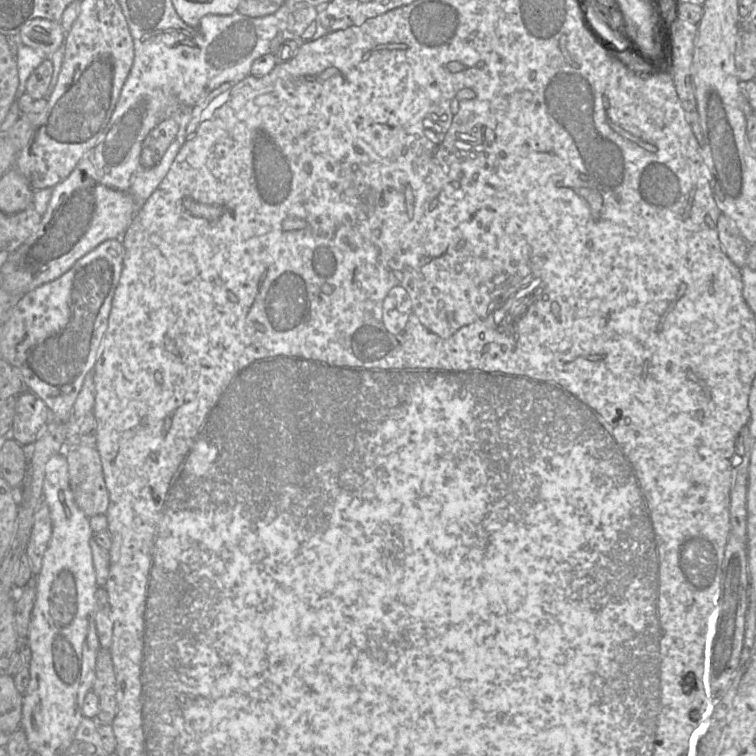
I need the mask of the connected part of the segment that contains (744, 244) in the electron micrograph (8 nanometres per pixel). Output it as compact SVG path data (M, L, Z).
M719 214L717 231L724 253L740 269L745 265L751 247L741 234L736 223L725 214Z

